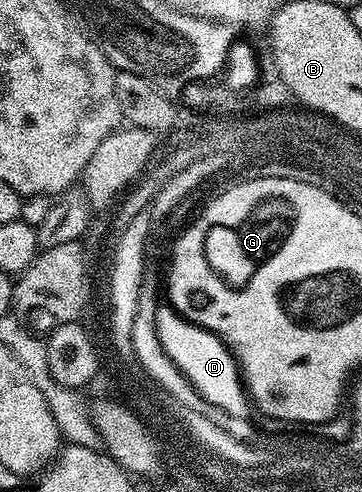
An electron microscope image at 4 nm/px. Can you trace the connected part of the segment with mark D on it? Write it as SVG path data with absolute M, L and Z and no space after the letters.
M159 303L156 305L156 329L166 355L211 408L219 407L226 417L240 417L252 421L252 403L238 391L238 377L242 377L240 369L244 367L244 363L240 361L234 346L226 343L225 336L216 333L214 327L207 323L198 322L196 319L186 321L178 309L164 309Z

